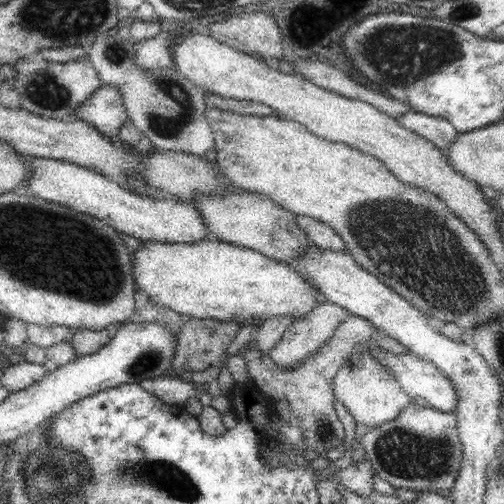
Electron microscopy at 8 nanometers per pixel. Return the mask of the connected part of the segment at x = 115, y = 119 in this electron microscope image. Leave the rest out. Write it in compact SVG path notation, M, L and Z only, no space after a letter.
M103 85L78 108L75 119L92 123L104 135L116 139L120 125L128 119L121 88Z

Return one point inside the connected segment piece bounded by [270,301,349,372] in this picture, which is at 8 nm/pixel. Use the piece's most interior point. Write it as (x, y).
(302, 339)

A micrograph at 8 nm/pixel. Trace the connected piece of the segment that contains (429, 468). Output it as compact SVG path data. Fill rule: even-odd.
M411 402L396 420L366 432L362 447L374 474L394 487L417 492L452 492L462 462L462 444L452 413Z

